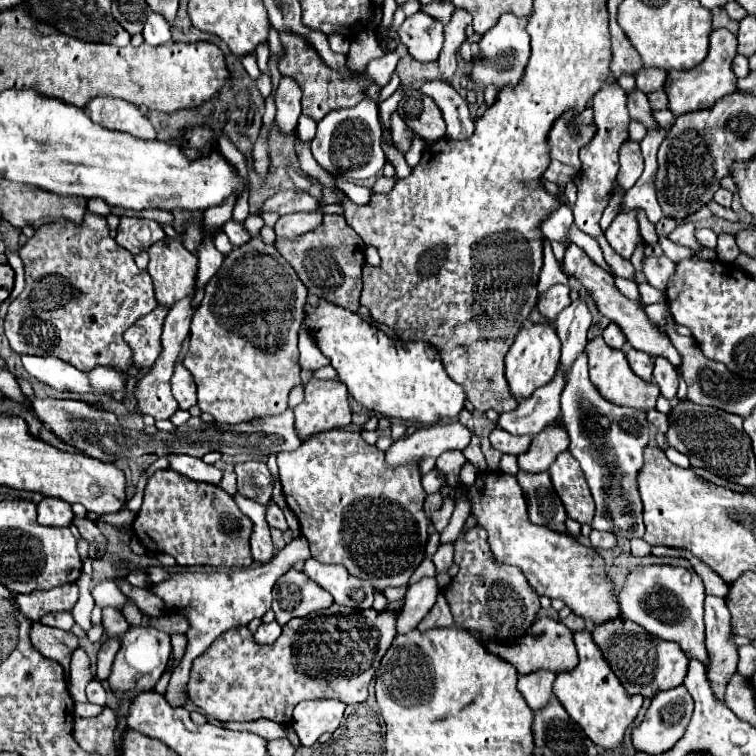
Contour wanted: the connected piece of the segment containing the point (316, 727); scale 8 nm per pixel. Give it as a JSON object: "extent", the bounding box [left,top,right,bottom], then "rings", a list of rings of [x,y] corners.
{"extent":[293,699,345,745],"rings":[[[333,699],[301,701],[293,711],[293,729],[299,735],[301,745],[313,745],[323,733],[333,733],[339,727],[339,715],[343,715],[345,703]]]}

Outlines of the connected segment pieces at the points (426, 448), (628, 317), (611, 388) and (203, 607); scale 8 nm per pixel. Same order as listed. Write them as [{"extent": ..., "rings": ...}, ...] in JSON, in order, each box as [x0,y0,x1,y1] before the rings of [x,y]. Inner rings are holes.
[{"extent":[387,421,469,465],"rings":[[[459,421],[453,425],[435,423],[431,427],[419,429],[407,439],[395,441],[387,449],[387,463],[399,465],[407,461],[421,461],[425,457],[439,457],[445,451],[463,451],[469,445],[469,429]]]},{"extent":[563,243,681,367],"rings":[[[575,243],[569,245],[569,249],[565,251],[563,271],[565,271],[567,275],[579,279],[579,283],[585,285],[585,287],[591,291],[591,295],[593,295],[593,299],[595,299],[599,311],[601,311],[605,317],[609,317],[613,323],[617,323],[617,325],[621,327],[621,331],[627,335],[627,341],[631,343],[631,347],[635,347],[635,349],[639,349],[639,351],[645,351],[645,353],[649,353],[651,357],[665,357],[665,359],[671,361],[675,367],[681,365],[681,355],[677,353],[677,349],[673,347],[673,343],[669,341],[669,337],[647,317],[647,313],[643,311],[641,303],[627,299],[627,297],[615,287],[615,277],[613,277],[611,273],[603,271],[601,267],[597,267],[597,265],[587,257],[587,253],[585,253],[581,247],[577,247]]]},{"extent":[587,337,659,411],"rings":[[[597,337],[593,341],[587,343],[587,353],[589,353],[589,375],[591,381],[597,385],[599,393],[603,397],[607,397],[607,401],[615,403],[615,405],[623,405],[623,407],[633,407],[633,409],[641,409],[641,411],[649,411],[655,409],[657,397],[659,397],[659,389],[657,383],[649,383],[649,381],[641,381],[627,363],[627,357],[623,351],[611,349],[603,337]]]},{"extent":[153,535,309,707],"rings":[[[299,535],[299,539],[293,539],[289,545],[285,545],[277,557],[273,557],[273,561],[265,563],[265,565],[257,565],[257,567],[245,567],[245,569],[237,569],[231,573],[171,573],[169,581],[163,581],[159,585],[153,585],[155,595],[159,595],[165,603],[167,603],[167,611],[171,613],[181,613],[189,619],[191,629],[187,631],[187,651],[181,659],[181,663],[173,669],[171,673],[171,681],[165,693],[165,699],[169,701],[169,705],[173,707],[185,707],[187,703],[187,683],[189,683],[189,673],[191,673],[191,663],[195,657],[199,657],[201,653],[205,653],[205,649],[209,649],[209,645],[225,631],[233,629],[233,627],[241,627],[247,625],[251,619],[255,617],[263,617],[269,609],[271,609],[271,591],[275,581],[287,573],[289,567],[293,567],[297,561],[305,561],[309,559],[309,545],[307,539],[303,535]]]}]

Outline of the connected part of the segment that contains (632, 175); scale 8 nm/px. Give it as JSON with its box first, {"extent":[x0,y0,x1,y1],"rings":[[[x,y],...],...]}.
{"extent":[617,139,645,191],"rings":[[[627,139],[619,149],[619,161],[621,169],[617,175],[617,185],[621,191],[629,191],[635,185],[637,177],[641,177],[641,169],[645,167],[639,143]]]}

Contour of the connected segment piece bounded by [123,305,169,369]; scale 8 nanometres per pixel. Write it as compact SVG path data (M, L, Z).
M159 305L155 307L149 315L141 317L141 321L137 321L135 325L131 325L125 331L125 341L129 341L129 347L133 349L133 361L139 367L149 369L155 359L161 353L161 329L163 329L163 321L169 313L169 307Z

